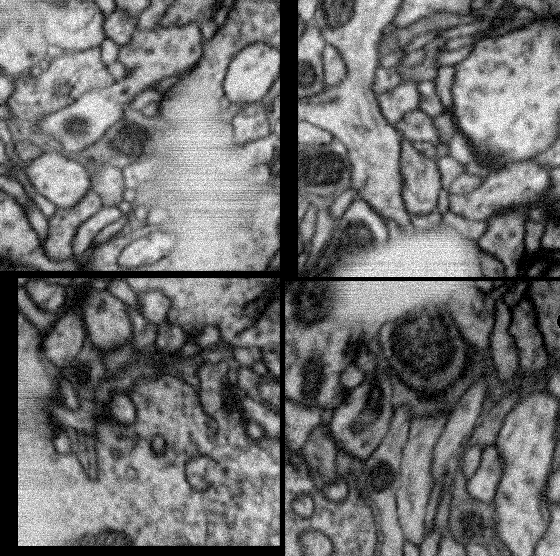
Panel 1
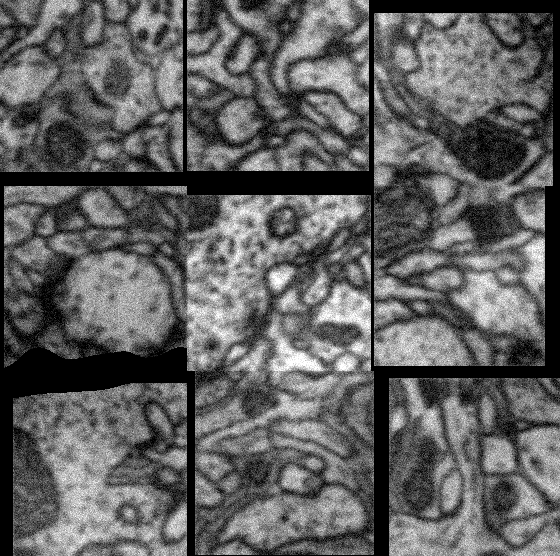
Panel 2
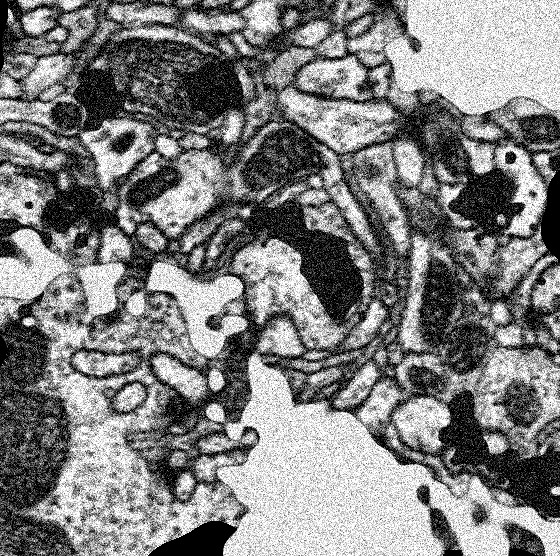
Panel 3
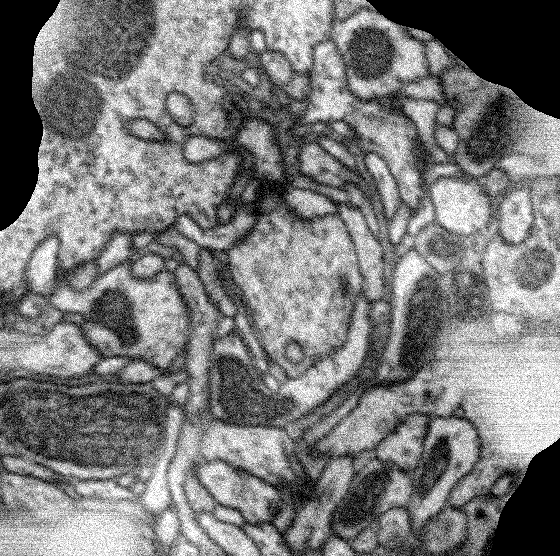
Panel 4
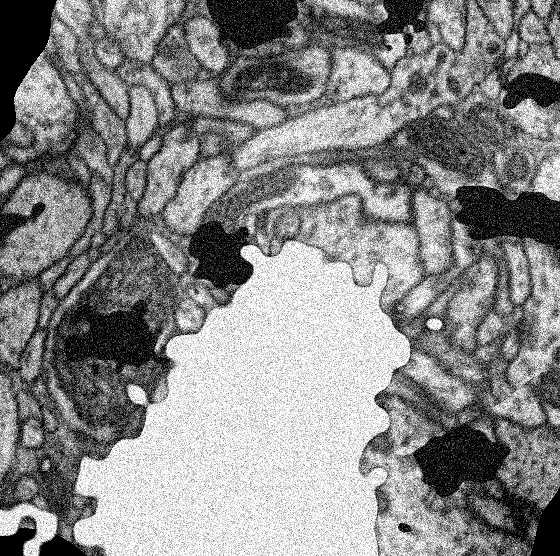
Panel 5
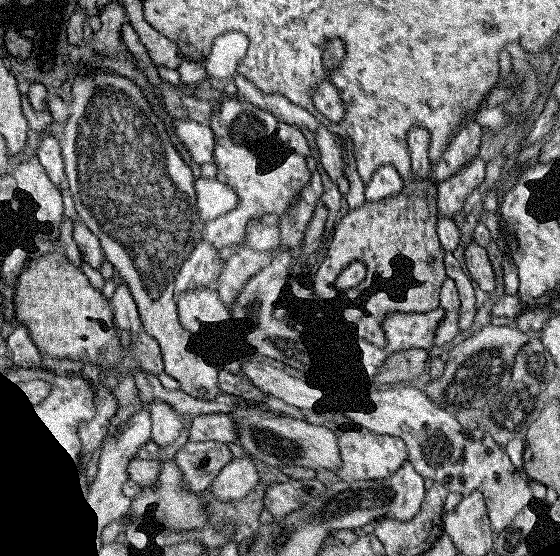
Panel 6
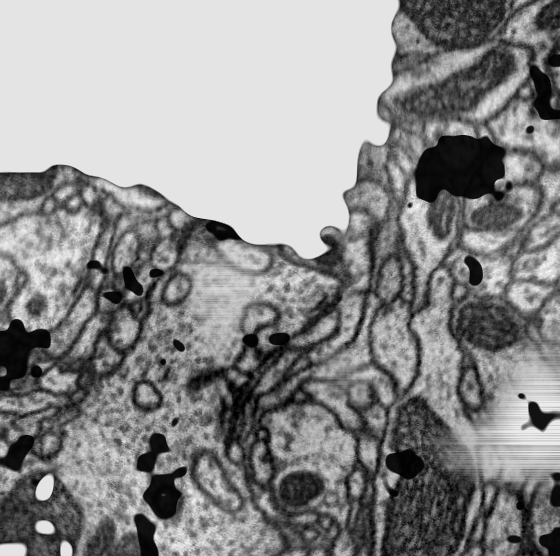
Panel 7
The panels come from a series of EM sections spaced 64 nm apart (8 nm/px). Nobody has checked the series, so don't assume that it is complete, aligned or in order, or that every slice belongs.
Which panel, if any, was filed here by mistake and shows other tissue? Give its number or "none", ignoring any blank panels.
none

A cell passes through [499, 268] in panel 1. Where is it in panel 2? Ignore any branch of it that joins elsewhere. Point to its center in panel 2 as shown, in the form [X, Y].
[444, 279]

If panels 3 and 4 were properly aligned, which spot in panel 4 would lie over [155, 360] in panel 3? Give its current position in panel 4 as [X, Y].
[192, 153]

